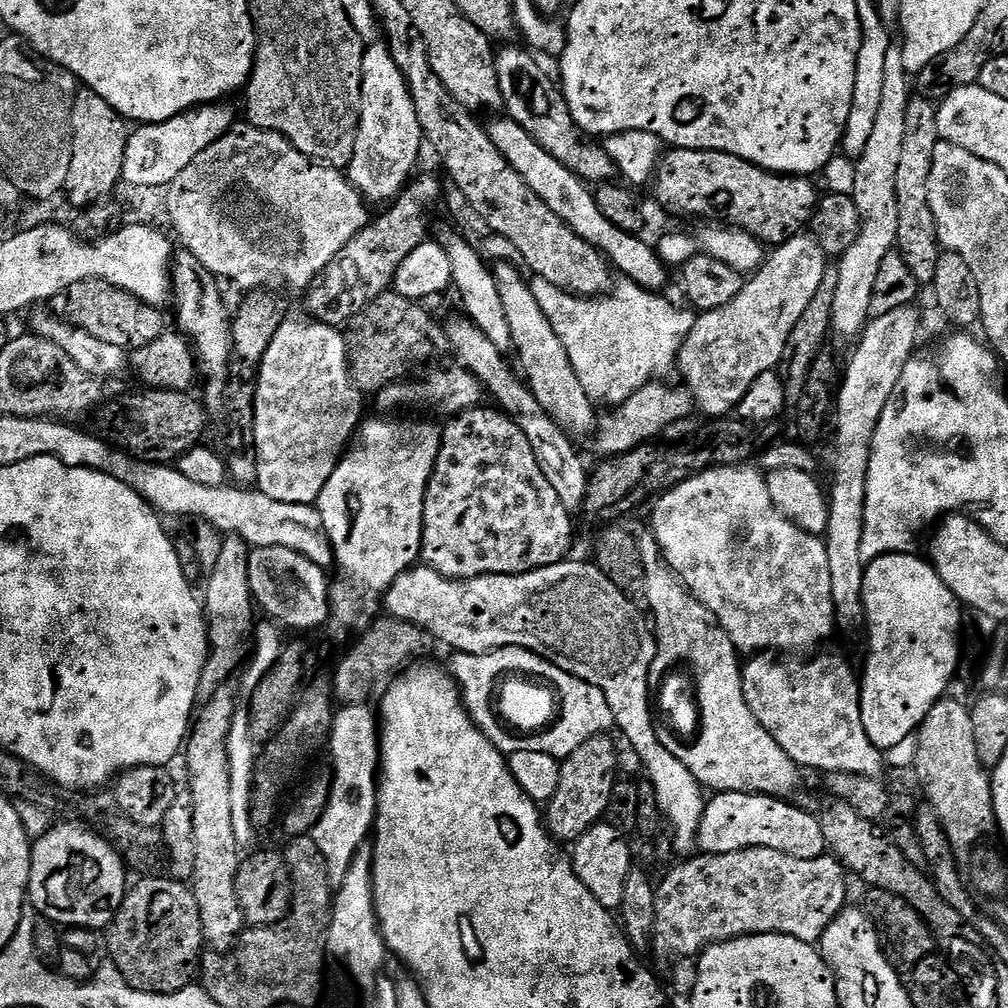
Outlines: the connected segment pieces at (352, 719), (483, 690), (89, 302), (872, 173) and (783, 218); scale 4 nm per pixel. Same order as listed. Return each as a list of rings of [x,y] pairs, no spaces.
[[[365,704],[343,705],[332,717],[332,734],[327,751],[332,751],[332,772],[328,789],[328,805],[322,810],[311,837],[326,858],[328,877],[339,886],[354,862],[354,854],[365,845],[376,822],[378,773],[380,771],[380,733],[378,716]]]
[[[495,648],[492,652],[483,654],[478,652],[456,652],[453,655],[450,675],[458,685],[462,693],[464,707],[472,716],[478,727],[490,738],[490,742],[498,751],[505,754],[514,753],[518,750],[530,750],[536,748],[538,754],[550,754],[557,758],[563,758],[574,754],[582,742],[586,742],[595,736],[611,733],[614,728],[610,702],[606,702],[606,694],[598,686],[590,682],[580,680],[572,676],[566,670],[562,670],[551,660],[545,660],[536,652],[530,654],[530,664],[526,666],[526,672],[540,672],[540,676],[548,676],[552,684],[560,684],[560,696],[564,696],[564,720],[560,720],[560,728],[556,732],[548,732],[548,736],[524,736],[524,740],[512,740],[512,736],[504,736],[492,716],[488,713],[488,691],[492,689],[492,679],[504,672],[504,648]]]
[[[105,280],[74,282],[74,286],[64,291],[62,303],[62,316],[67,323],[86,330],[86,334],[94,334],[94,338],[99,338],[102,342],[110,342],[110,346],[125,350],[146,346],[166,330],[165,313],[161,309],[142,302],[134,294],[115,288]]]
[[[889,47],[886,54],[886,75],[882,81],[882,98],[878,105],[878,115],[874,121],[874,131],[866,150],[855,161],[856,173],[852,176],[850,195],[858,206],[860,233],[854,238],[854,246],[839,257],[836,273],[838,290],[834,294],[832,311],[832,332],[844,340],[855,341],[867,327],[870,319],[870,298],[874,294],[874,282],[878,279],[878,269],[886,254],[896,248],[898,238],[898,161],[902,154],[902,138],[906,134],[906,106],[910,106],[914,95],[914,84],[910,73],[902,62],[902,47]]]
[[[669,147],[658,161],[654,177],[656,200],[676,216],[701,216],[704,222],[723,222],[746,230],[765,246],[784,244],[811,225],[822,195],[807,176],[767,172],[725,152]]]

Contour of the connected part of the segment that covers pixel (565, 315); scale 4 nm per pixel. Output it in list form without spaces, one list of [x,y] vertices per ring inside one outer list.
[[[539,278],[533,279],[531,286],[534,298],[538,298],[542,306],[542,314],[550,318],[554,334],[562,338],[562,346],[566,346],[566,354],[570,354],[570,366],[574,366],[574,374],[578,374],[582,390],[586,390],[593,401],[605,400],[611,406],[623,404],[639,388],[663,377],[660,376],[663,372],[668,372],[671,368],[673,371],[682,346],[696,321],[696,316],[687,307],[679,308],[678,305],[671,304],[664,294],[648,292],[633,280],[621,279],[610,294],[595,298],[574,296],[571,292],[563,292],[558,286]]]

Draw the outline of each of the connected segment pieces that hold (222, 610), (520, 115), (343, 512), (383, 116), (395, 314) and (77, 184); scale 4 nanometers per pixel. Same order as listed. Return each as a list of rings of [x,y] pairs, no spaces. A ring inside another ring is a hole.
[[[229,535],[222,546],[222,554],[214,565],[214,570],[207,573],[208,585],[202,592],[204,619],[208,626],[208,661],[202,670],[202,678],[198,682],[197,705],[204,705],[218,694],[220,687],[227,685],[241,667],[240,651],[244,648],[244,639],[249,639],[253,631],[252,610],[254,601],[250,590],[250,546],[240,536]]]
[[[512,46],[501,47],[504,49],[495,53],[498,86],[504,99],[503,111],[508,111],[505,112],[507,119],[518,122],[518,126],[522,126],[522,130],[526,130],[526,134],[530,134],[530,138],[534,138],[534,142],[538,142],[538,146],[546,150],[546,154],[558,158],[562,166],[575,172],[589,185],[599,186],[615,181],[618,173],[610,154],[606,154],[606,150],[599,143],[585,142],[582,139],[582,133],[570,114],[568,103],[564,101],[564,93],[559,83],[553,77],[551,80],[540,69],[539,62],[535,60],[537,57],[531,51],[523,47],[508,47]]]
[[[368,420],[361,423],[350,447],[341,456],[336,469],[330,474],[329,481],[322,488],[320,497],[315,502],[316,509],[320,511],[322,522],[326,526],[328,536],[332,540],[332,555],[335,567],[344,571],[344,576],[348,580],[353,580],[360,588],[365,588],[368,592],[383,594],[387,592],[393,582],[407,572],[421,559],[422,545],[424,543],[424,495],[428,493],[428,483],[432,477],[432,472],[436,468],[436,459],[440,449],[440,438],[442,432],[439,427],[427,424],[424,420]]]
[[[372,42],[365,47],[362,74],[364,77],[360,129],[358,138],[354,142],[354,154],[352,161],[348,163],[346,175],[365,201],[392,202],[409,183],[413,175],[412,167],[420,156],[422,133],[418,114],[414,110],[414,102],[410,98],[404,72],[398,70],[394,58],[388,52],[387,43]]]
[[[394,290],[381,292],[353,320],[346,325],[348,367],[352,369],[352,383],[361,393],[374,394],[401,379],[408,364],[424,364],[445,347],[444,329],[424,309],[423,303],[402,298]]]
[[[87,90],[77,95],[72,107],[72,157],[70,174],[66,174],[64,192],[76,210],[107,201],[111,192],[122,184],[124,151],[128,145],[130,128],[120,115],[98,94]]]

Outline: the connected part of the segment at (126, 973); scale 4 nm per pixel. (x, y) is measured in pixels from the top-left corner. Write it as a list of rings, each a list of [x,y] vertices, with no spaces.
[[[152,876],[131,885],[106,929],[107,959],[134,990],[170,996],[197,979],[206,952],[202,914],[183,880]]]

